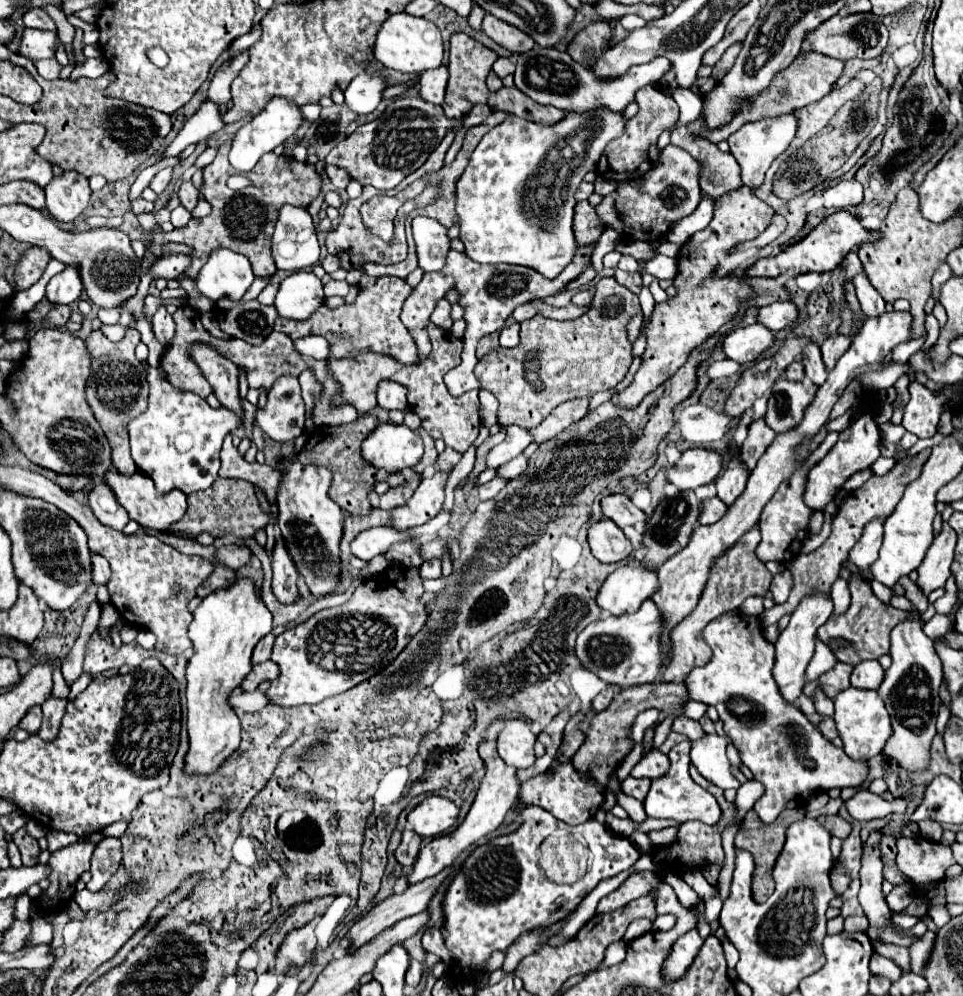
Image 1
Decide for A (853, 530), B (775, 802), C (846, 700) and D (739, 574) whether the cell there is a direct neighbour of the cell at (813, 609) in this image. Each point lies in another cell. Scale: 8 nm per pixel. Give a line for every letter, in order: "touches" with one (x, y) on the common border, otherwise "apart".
A: touches (809, 595)
B: touches (775, 681)
C: apart
D: apart

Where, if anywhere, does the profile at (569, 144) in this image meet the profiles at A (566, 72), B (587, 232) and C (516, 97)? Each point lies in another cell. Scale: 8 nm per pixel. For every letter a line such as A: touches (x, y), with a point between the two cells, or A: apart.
A: touches (594, 110)
B: touches (572, 226)
C: touches (536, 122)

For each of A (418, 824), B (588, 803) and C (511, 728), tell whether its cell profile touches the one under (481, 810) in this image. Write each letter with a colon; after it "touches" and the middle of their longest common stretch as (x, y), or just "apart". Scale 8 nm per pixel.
A: touches (440, 835)
B: touches (519, 791)
C: touches (502, 758)

